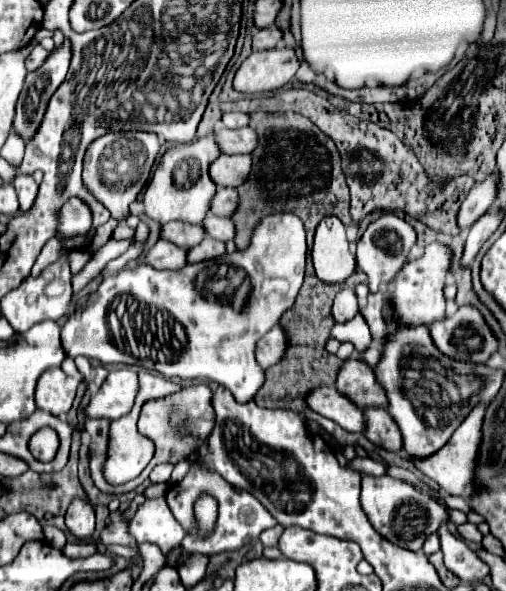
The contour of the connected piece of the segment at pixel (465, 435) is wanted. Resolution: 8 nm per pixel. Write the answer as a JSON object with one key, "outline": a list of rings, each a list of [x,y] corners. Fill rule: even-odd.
{"outline":[[[478,405],[474,411],[462,421],[462,425],[454,431],[450,441],[438,449],[438,453],[426,457],[426,459],[410,459],[426,477],[436,481],[444,491],[450,495],[472,495],[476,485],[472,483],[472,473],[474,473],[474,463],[476,463],[476,453],[478,453],[478,443],[480,443],[480,427],[482,427],[482,417],[484,417],[486,407]]]}

